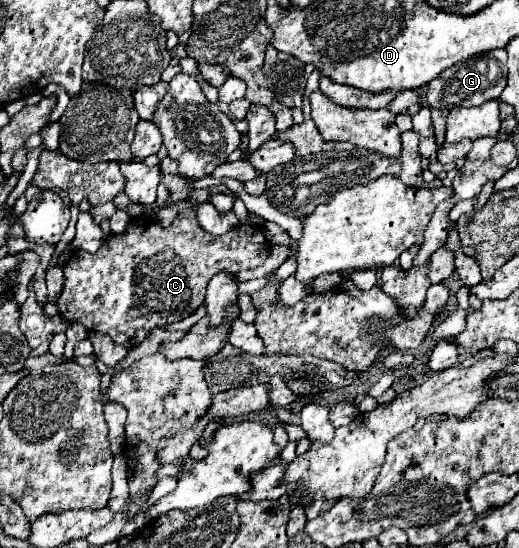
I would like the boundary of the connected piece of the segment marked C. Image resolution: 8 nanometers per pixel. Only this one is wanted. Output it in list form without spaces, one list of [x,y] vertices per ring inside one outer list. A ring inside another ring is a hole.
[[[184,209],[170,227],[160,227],[156,219],[136,217],[120,235],[110,235],[108,243],[96,253],[74,249],[64,263],[64,289],[56,301],[60,315],[68,323],[82,323],[90,331],[100,331],[112,337],[116,345],[126,349],[136,347],[144,337],[156,329],[192,315],[206,297],[208,281],[220,273],[238,273],[242,269],[256,269],[268,257],[268,241],[264,229],[256,225],[238,225],[228,233],[216,237],[204,231],[196,219],[194,209]]]

